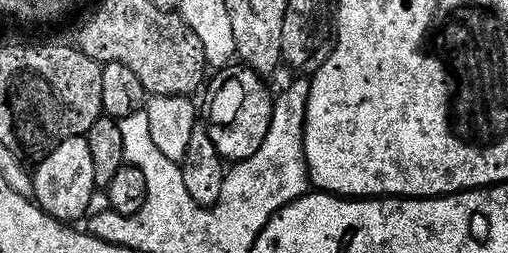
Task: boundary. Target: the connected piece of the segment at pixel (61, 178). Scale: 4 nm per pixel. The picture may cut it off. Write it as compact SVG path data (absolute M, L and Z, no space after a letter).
M71 137L71 141L63 141L55 153L36 164L31 178L31 191L37 206L52 219L59 219L66 225L76 224L76 219L88 213L93 203L93 194L98 190L95 185L95 168L91 162L91 145L87 145L84 137Z

